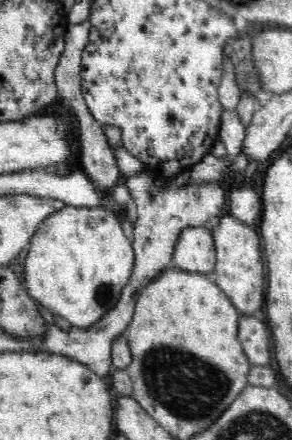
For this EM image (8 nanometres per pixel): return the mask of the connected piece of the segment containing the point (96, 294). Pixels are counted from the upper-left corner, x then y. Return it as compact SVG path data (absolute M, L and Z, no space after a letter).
M65 205L61 211L47 217L31 238L28 255L22 263L25 288L44 309L64 317L73 327L88 329L118 303L122 289L128 284L135 264L132 243L115 215L102 206Z

